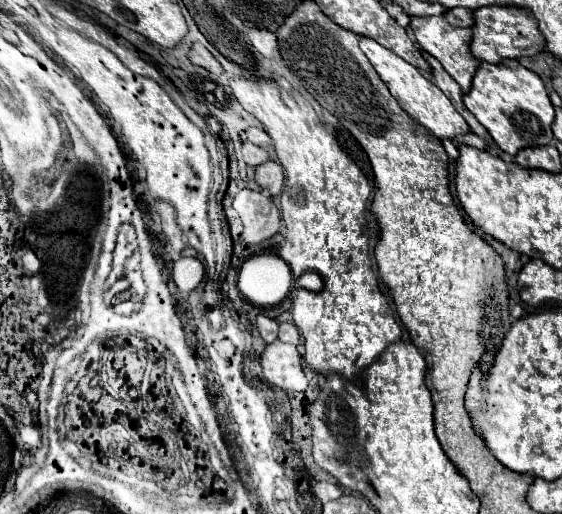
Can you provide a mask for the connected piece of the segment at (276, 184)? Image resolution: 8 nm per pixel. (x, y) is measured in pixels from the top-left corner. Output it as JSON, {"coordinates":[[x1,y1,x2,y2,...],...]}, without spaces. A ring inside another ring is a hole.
{"coordinates":[[268,160,260,166,256,166,256,182,270,190,272,196,278,196,282,192,282,186,284,186,284,172,282,172,282,166,274,160]]}

